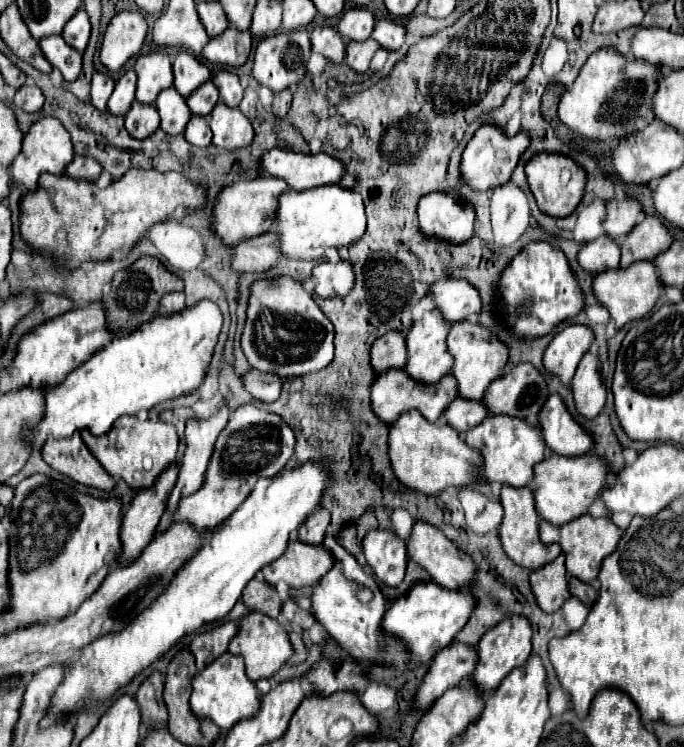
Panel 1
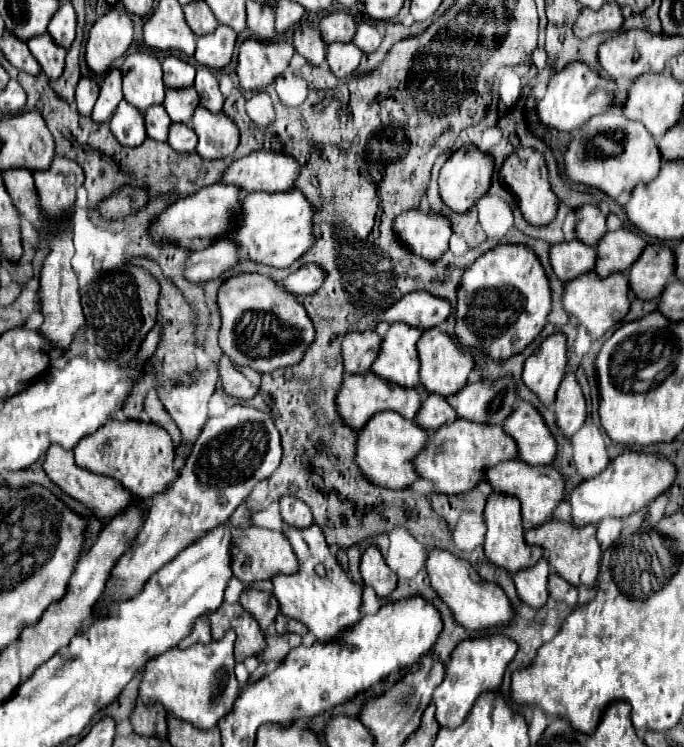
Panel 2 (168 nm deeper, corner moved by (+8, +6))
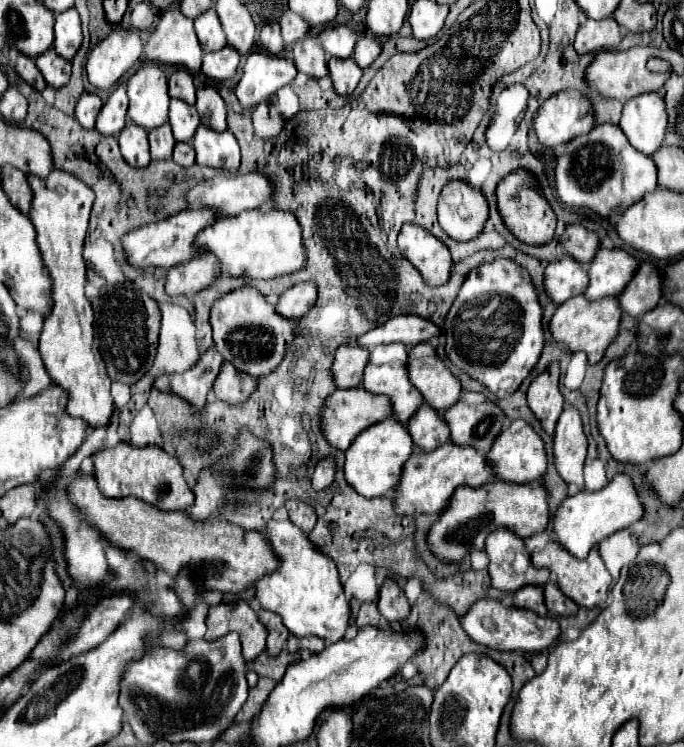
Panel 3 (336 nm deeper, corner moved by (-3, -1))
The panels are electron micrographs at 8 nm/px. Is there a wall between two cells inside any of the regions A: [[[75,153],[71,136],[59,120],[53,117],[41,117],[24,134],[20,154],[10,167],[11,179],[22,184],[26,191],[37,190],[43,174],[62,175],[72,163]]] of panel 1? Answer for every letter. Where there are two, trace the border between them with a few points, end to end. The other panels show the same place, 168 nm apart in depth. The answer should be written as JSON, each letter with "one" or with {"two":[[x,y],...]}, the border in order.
{"A":"one"}

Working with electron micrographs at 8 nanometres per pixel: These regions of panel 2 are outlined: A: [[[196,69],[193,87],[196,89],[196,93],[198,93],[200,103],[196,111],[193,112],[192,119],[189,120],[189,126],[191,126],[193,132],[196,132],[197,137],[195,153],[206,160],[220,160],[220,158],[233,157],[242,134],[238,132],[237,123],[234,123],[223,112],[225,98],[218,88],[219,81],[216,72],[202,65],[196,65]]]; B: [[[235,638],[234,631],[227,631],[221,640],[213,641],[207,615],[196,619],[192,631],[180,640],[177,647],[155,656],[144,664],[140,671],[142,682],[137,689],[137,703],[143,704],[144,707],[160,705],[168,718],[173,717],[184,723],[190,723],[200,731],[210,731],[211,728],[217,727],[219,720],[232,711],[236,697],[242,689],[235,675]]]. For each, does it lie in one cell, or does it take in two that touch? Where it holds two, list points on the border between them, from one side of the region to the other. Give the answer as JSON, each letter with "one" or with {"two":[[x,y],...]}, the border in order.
{"A":{"two":[[199,106],[202,105],[213,113],[222,111]]},"B":{"two":[[212,641],[208,643],[196,642],[184,648],[177,646]]}}

